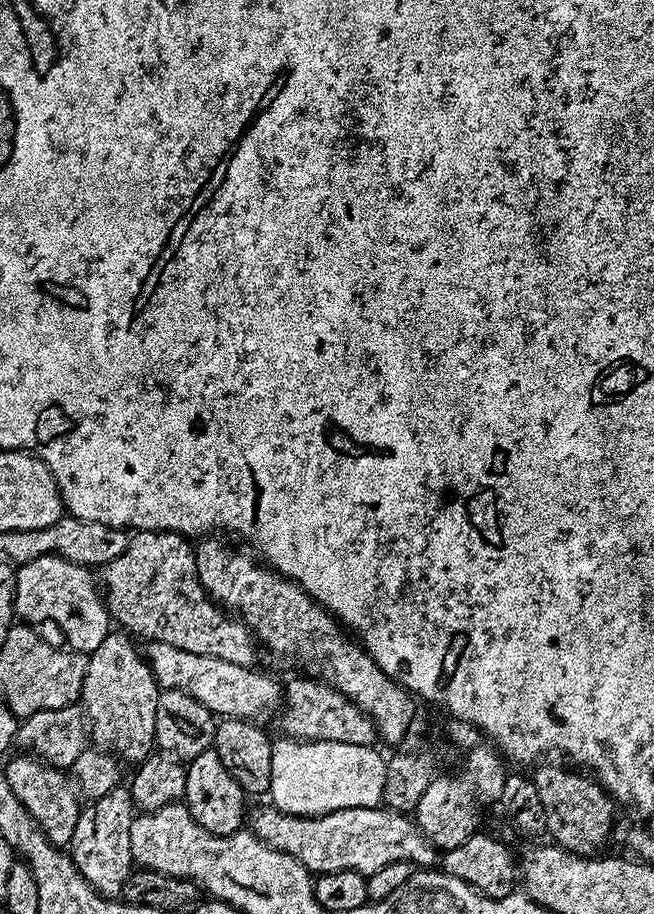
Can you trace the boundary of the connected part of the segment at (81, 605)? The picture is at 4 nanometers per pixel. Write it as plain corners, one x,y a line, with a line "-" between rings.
44,555
29,564
21,564
14,572
14,612
21,621
32,626
41,626
47,621
60,626
71,651
91,654
108,636
112,626
107,605
99,589
94,586
91,571
80,564
66,562
61,556

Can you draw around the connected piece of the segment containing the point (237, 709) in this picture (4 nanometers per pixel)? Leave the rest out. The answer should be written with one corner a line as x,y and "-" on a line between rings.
157,640
145,643
142,656
153,674
158,673
158,684
161,689
173,688
202,702
213,714
220,718
255,721
263,712
279,705
282,700
281,685
276,685
268,676
252,672
251,667
243,668
232,662
226,662
217,656
190,654
190,650
178,650

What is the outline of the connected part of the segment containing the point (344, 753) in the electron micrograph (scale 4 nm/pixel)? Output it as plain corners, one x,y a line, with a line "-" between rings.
280,738
273,743
270,762
271,803
290,816
322,816
343,808
375,808
383,801
386,760
372,746

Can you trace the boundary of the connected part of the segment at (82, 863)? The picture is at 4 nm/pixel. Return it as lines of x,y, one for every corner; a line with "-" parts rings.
117,786
113,792
91,803
92,808
81,811
74,826
74,838
70,845
72,864
82,878
99,896
116,898
124,892
128,879
134,876
134,861
130,850
130,826
134,819
131,791

